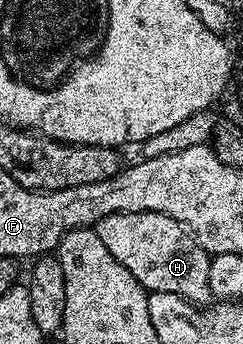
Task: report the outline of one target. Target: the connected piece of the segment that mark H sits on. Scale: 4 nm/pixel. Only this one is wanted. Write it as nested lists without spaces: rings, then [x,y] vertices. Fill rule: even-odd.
[[[115,213],[97,221],[96,234],[106,243],[106,251],[153,293],[173,293],[193,303],[209,300],[209,254],[196,238],[165,213]]]

